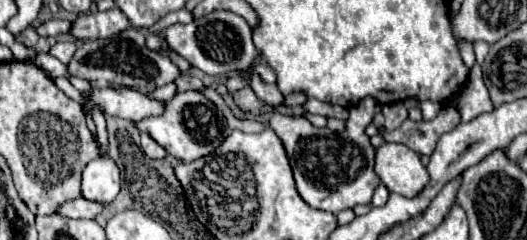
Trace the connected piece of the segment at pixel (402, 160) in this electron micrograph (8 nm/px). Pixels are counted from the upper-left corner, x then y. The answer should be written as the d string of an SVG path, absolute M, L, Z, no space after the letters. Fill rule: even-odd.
M388 142L376 150L376 174L390 192L406 198L418 196L430 182L420 156L404 144Z

